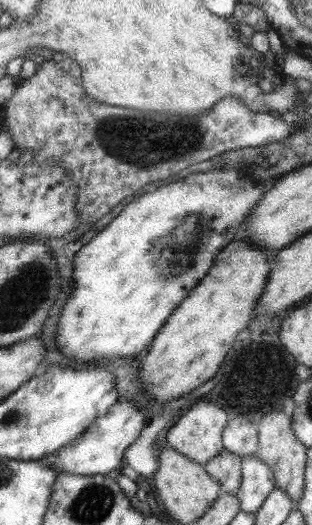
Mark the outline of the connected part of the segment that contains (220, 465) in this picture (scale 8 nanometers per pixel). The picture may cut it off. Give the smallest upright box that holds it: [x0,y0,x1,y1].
[204,448,241,495]

